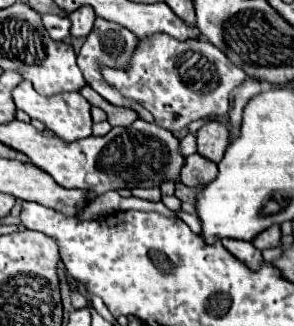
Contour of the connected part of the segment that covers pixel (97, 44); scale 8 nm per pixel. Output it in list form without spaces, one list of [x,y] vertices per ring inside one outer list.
[[[95,18],[95,26],[93,26],[91,34],[87,36],[87,40],[85,40],[85,44],[83,44],[83,48],[81,48],[79,56],[77,56],[77,66],[81,68],[81,72],[83,72],[83,76],[85,76],[85,80],[87,80],[87,84],[89,84],[99,96],[103,96],[107,102],[111,102],[113,106],[131,108],[131,110],[137,112],[137,116],[139,116],[141,120],[153,122],[153,116],[151,116],[145,108],[141,108],[141,104],[135,104],[131,98],[125,98],[123,94],[119,94],[119,90],[113,88],[111,84],[107,84],[107,82],[103,80],[103,76],[101,76],[101,68],[119,68],[119,70],[125,70],[125,68],[129,66],[131,54],[135,52],[137,44],[139,44],[139,40],[135,38],[133,32],[129,32],[129,30],[125,30],[123,26],[117,26],[117,24],[113,24],[113,22],[105,22],[103,18]]]

